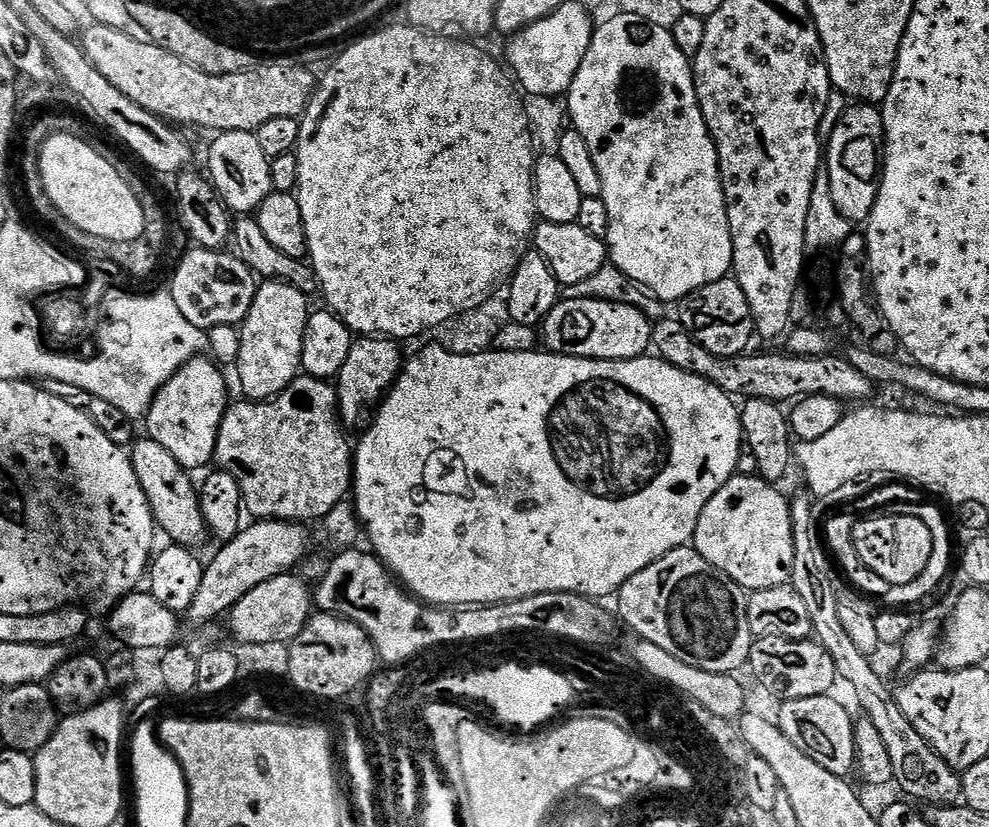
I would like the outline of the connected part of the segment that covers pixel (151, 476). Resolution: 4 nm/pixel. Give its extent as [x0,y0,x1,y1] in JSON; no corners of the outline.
[130,438,206,546]

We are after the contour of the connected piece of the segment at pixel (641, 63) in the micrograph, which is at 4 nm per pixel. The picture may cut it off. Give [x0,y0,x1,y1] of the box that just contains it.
[566,14,732,302]

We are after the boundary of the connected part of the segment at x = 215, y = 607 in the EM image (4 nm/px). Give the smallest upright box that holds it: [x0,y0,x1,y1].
[187,520,312,624]

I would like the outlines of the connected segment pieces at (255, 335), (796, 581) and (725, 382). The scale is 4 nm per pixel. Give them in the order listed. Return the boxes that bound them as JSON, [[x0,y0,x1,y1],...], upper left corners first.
[[234,282,310,400],[790,494,964,808],[652,318,874,402]]

